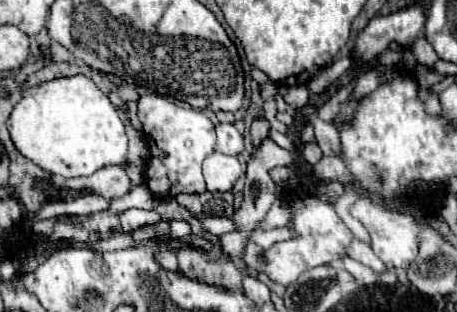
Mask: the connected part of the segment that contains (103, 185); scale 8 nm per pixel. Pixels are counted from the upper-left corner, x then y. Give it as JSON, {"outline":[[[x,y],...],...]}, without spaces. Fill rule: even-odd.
{"outline":[[[103,167],[87,179],[85,177],[67,179],[67,181],[63,181],[63,185],[67,185],[69,189],[75,189],[75,191],[91,189],[91,193],[97,193],[97,195],[105,197],[107,201],[111,201],[111,199],[125,195],[131,187],[131,181],[123,167]]]}

